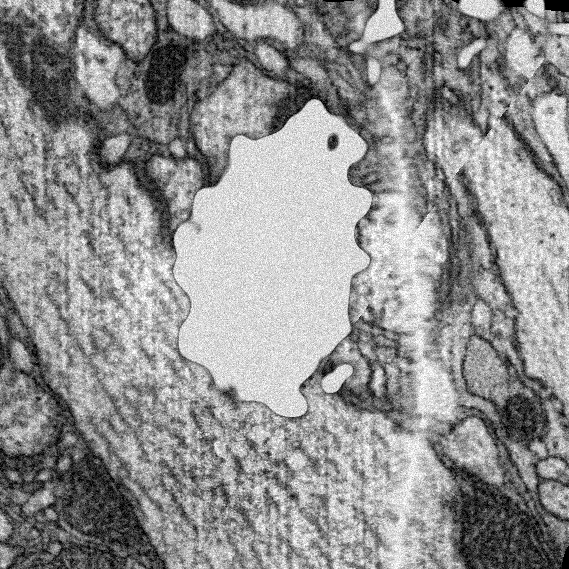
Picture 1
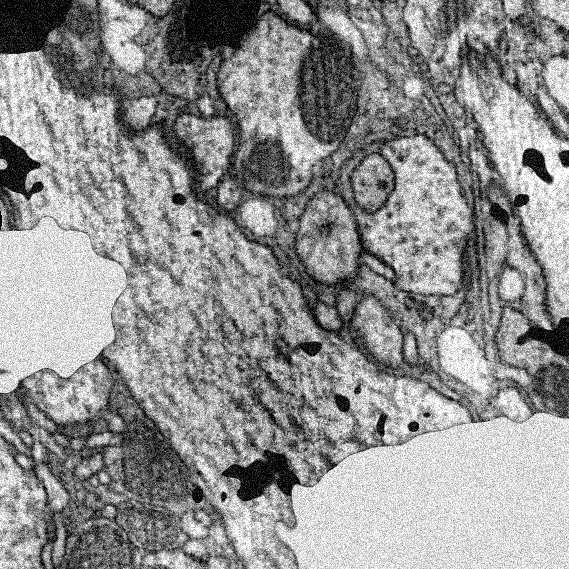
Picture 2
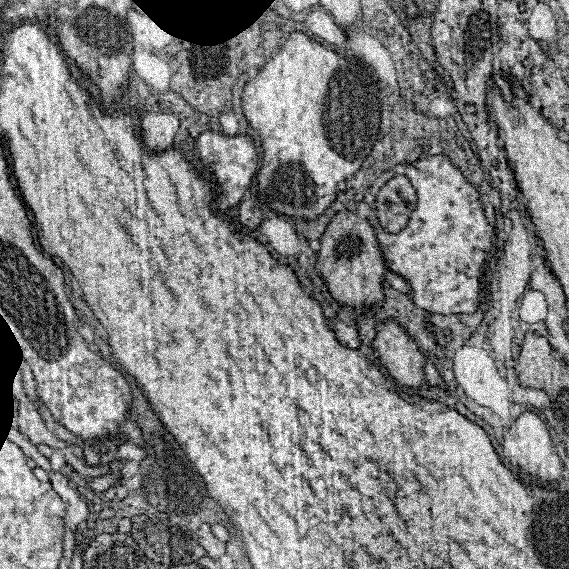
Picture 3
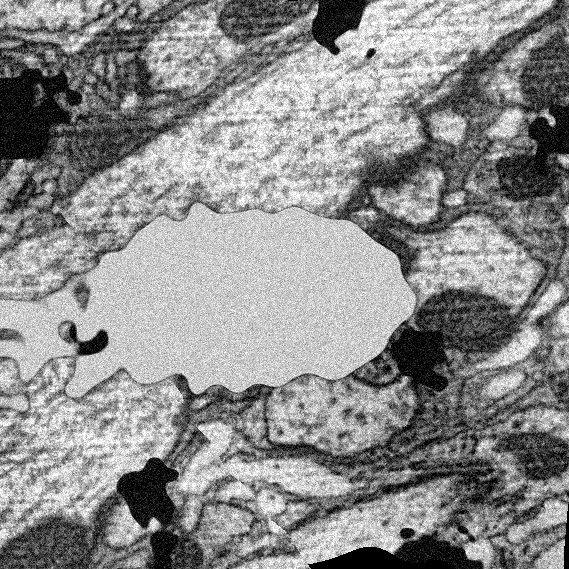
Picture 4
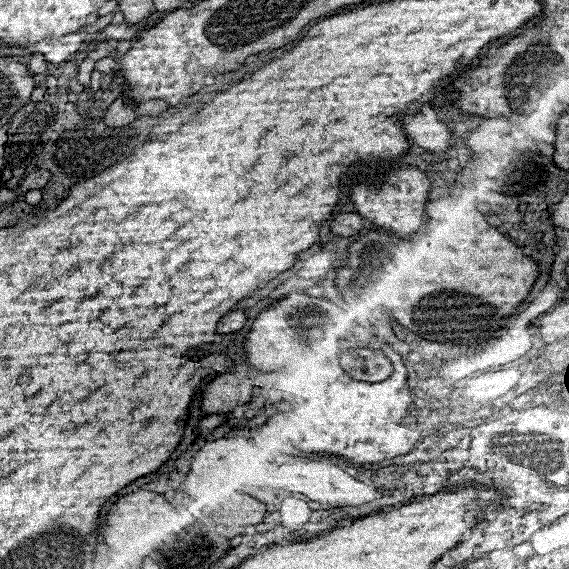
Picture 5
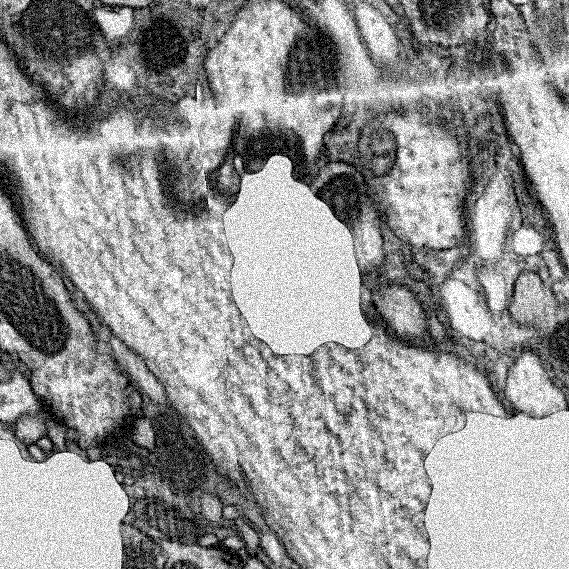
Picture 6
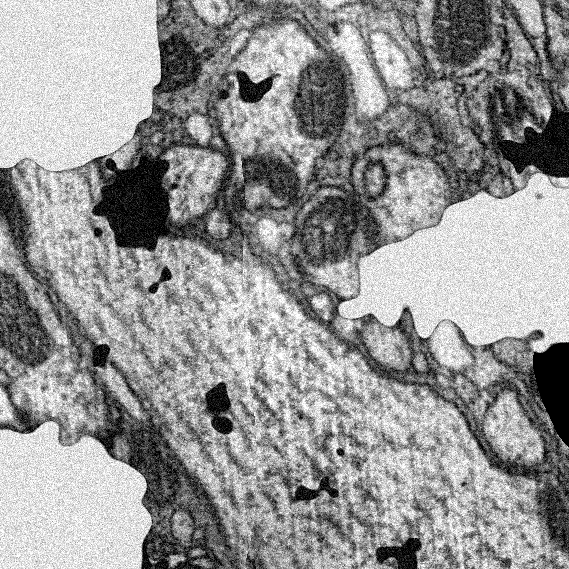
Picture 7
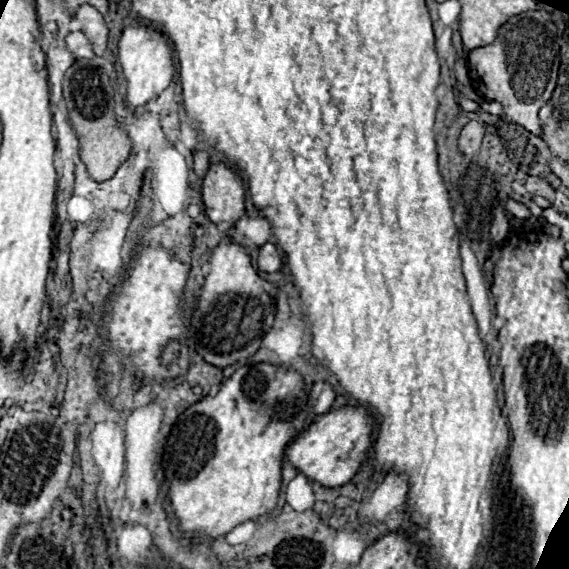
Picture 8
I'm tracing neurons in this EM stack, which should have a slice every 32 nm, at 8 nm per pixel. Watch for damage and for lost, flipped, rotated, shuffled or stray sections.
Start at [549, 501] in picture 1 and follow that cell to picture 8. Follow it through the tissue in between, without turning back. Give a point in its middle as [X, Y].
[93, 25]

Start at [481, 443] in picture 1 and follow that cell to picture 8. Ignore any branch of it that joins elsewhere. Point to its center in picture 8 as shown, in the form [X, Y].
[144, 55]

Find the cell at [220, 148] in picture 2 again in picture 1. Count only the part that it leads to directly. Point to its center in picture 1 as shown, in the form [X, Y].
[182, 181]

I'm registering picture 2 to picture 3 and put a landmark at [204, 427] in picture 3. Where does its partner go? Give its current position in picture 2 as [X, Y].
[185, 412]

